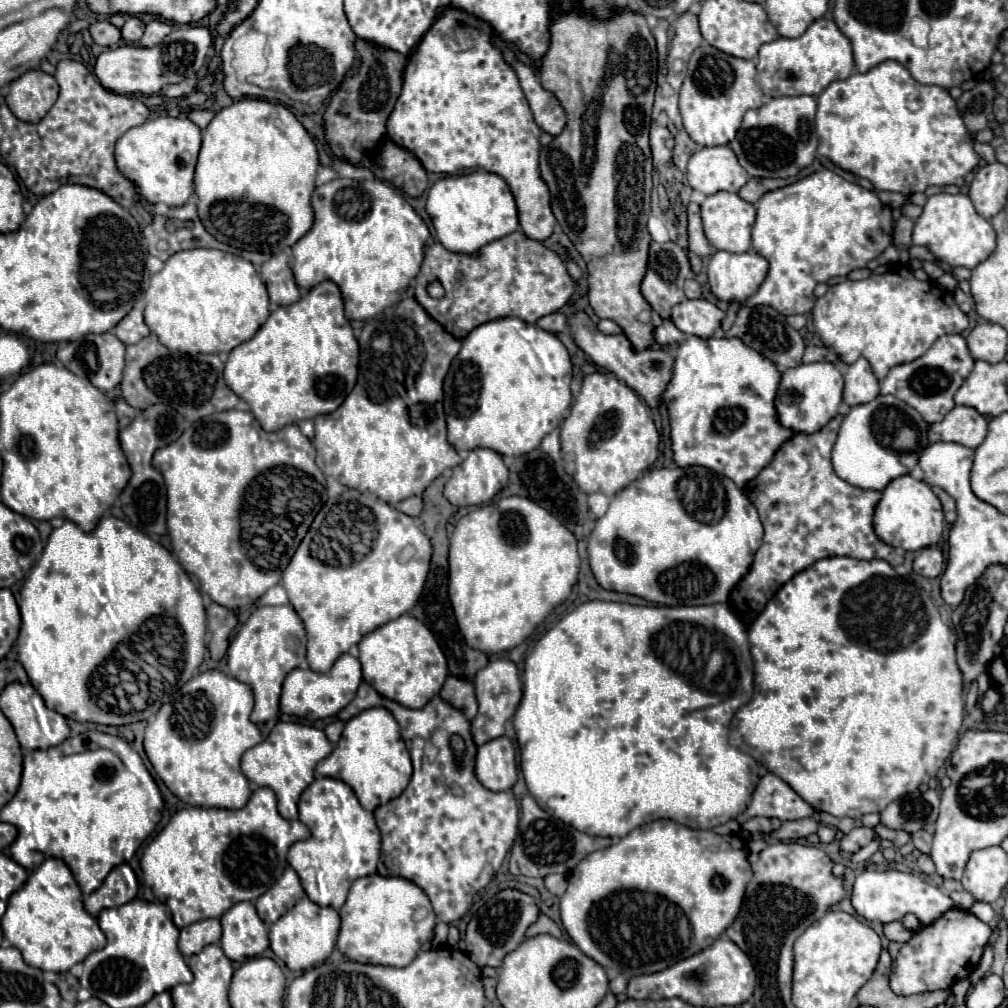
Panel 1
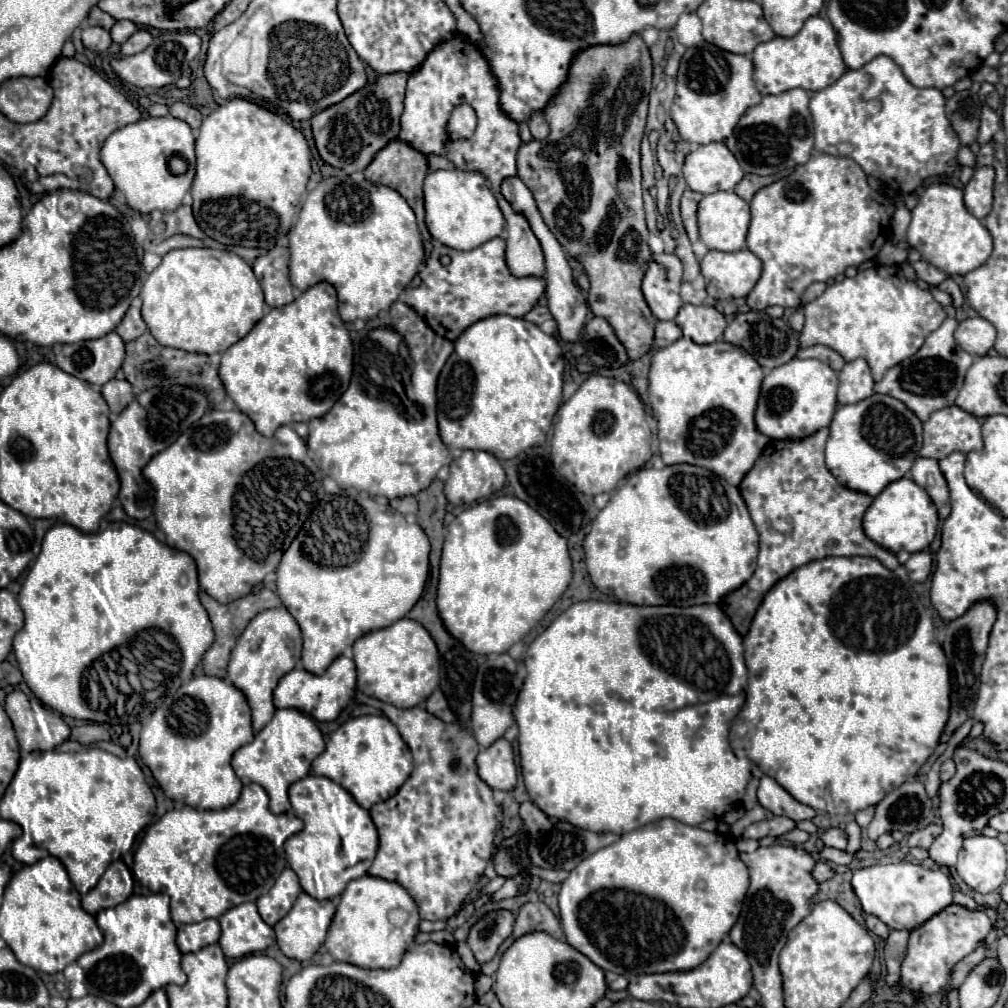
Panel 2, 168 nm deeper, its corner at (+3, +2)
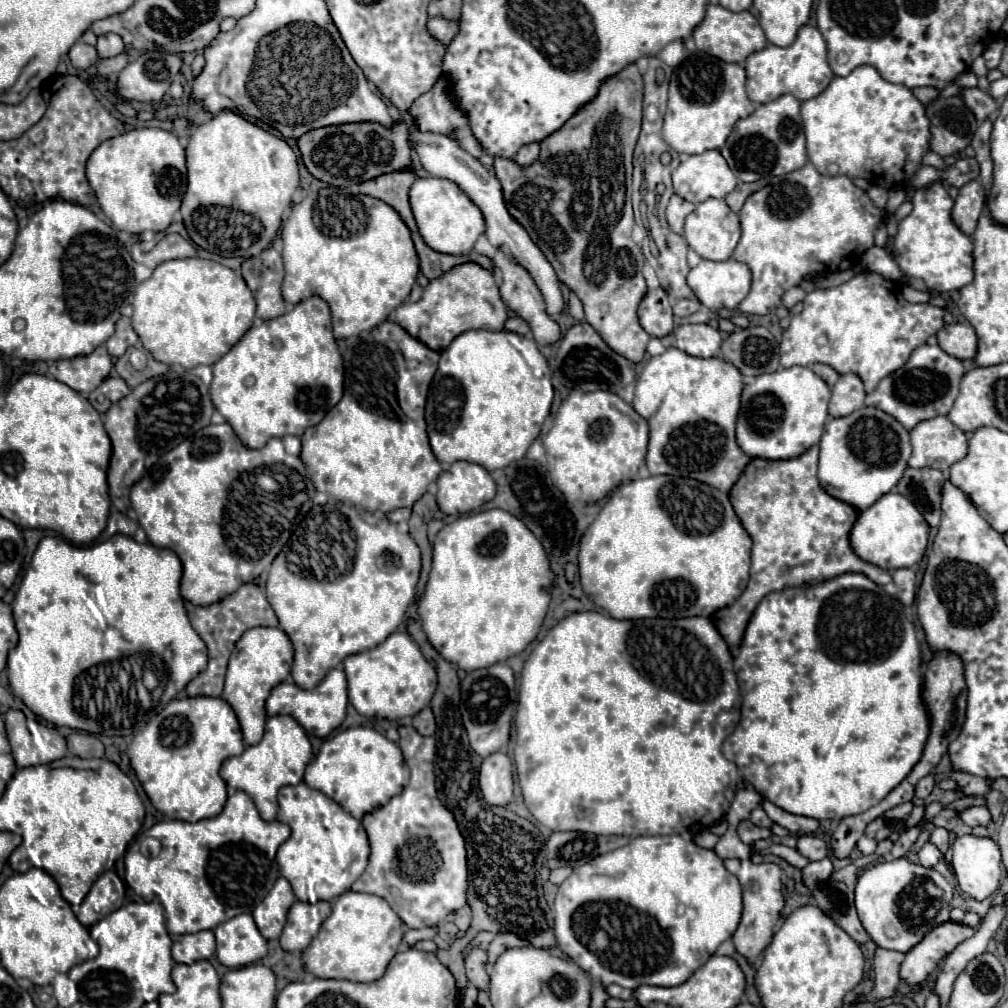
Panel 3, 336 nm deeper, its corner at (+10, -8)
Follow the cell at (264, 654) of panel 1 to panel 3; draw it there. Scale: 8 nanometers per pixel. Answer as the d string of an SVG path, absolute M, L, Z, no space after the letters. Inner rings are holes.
M255 627L243 633L237 641L225 677L225 691L223 699L233 707L237 719L241 723L241 733L245 745L259 743L265 728L265 699L269 697L271 689L283 683L291 673L293 663L293 645L289 637L277 627Z

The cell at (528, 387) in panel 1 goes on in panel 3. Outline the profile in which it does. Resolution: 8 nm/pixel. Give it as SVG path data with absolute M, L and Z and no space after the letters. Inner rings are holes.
M465 331L457 339L453 339L453 343L447 349L441 351L439 369L433 377L427 395L425 421L431 449L435 457L445 463L455 463L463 459L477 463L487 471L503 469L509 463L521 459L527 453L529 445L537 439L541 425L550 413L553 398L552 372L547 367L547 361L541 355L537 343L531 337L509 331Z

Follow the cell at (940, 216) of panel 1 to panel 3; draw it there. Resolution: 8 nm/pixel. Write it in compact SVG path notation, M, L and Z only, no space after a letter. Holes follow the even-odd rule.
M943 183L917 189L913 199L913 211L899 223L893 239L893 259L907 277L925 281L925 285L937 293L957 291L965 283L973 281L973 243L971 237L959 231L951 221L953 199L949 197Z

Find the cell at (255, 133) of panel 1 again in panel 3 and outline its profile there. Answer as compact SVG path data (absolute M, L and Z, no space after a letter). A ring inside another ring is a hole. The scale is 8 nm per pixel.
M223 111L209 123L203 123L193 129L185 151L187 151L187 191L181 203L181 215L193 243L221 257L243 257L243 259L259 255L263 249L267 249L281 227L283 211L289 207L291 197L299 187L299 169L293 149L283 139L245 121L241 115L233 111Z

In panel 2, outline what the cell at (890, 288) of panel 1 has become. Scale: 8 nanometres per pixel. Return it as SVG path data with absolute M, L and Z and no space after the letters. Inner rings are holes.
M876 265L858 271L852 279L846 277L840 283L830 283L818 299L804 305L804 315L806 323L800 333L800 347L826 345L838 351L844 361L864 357L874 381L880 381L890 367L912 357L926 337L948 317L930 291L906 279L900 267L886 265Z

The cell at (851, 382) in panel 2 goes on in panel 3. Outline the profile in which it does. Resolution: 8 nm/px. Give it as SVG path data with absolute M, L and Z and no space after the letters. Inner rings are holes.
M853 373L841 375L831 393L829 415L831 417L851 415L853 411L863 407L863 401L865 401L865 389L863 389L861 379Z

